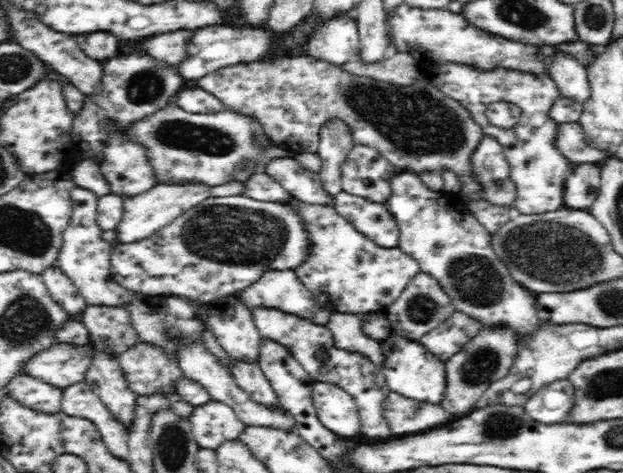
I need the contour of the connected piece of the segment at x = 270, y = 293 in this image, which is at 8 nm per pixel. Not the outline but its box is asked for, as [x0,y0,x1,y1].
[234,270,329,324]

